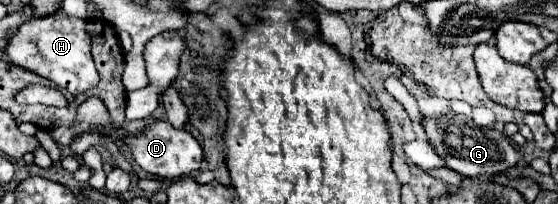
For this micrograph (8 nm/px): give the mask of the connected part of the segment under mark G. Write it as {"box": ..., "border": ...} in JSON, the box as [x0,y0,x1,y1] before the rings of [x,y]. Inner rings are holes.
{"box":[424,115,520,177],"border":[[[446,115],[440,119],[424,119],[424,129],[436,147],[436,153],[446,159],[446,167],[466,175],[466,177],[492,177],[508,167],[514,167],[520,153],[512,141],[496,129],[486,129],[474,125],[472,119],[464,115]]]}

